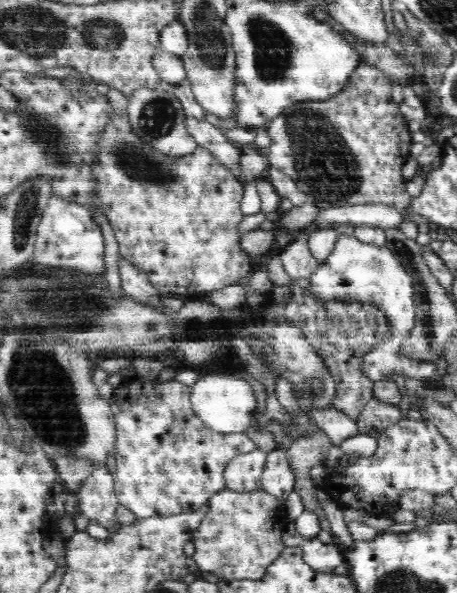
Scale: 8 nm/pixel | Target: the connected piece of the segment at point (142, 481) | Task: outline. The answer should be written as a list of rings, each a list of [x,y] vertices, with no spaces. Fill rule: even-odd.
[[[136,376],[127,382],[114,380],[116,388],[110,398],[110,408],[115,422],[115,491],[119,504],[130,509],[136,517],[174,516],[202,507],[209,498],[225,489],[226,465],[238,454],[257,448],[252,438],[244,432],[222,435],[209,429],[191,407],[191,387],[172,379],[161,382],[158,378]]]

